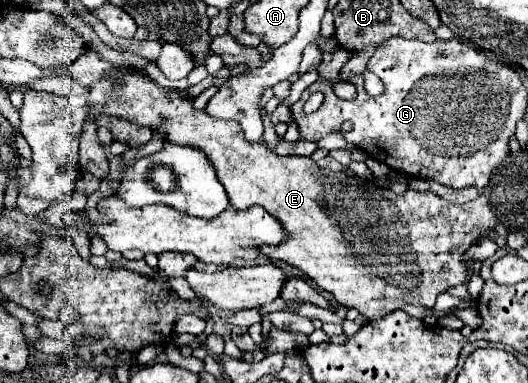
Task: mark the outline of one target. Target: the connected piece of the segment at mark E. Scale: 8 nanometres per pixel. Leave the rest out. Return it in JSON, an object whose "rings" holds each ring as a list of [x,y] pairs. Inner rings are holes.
{"rings":[[[123,72],[121,78],[123,78],[123,86],[121,86],[121,88],[115,88],[113,84],[109,84],[109,80],[101,80],[101,82],[93,84],[93,86],[89,88],[89,92],[93,94],[93,100],[107,100],[107,112],[101,112],[101,114],[121,116],[121,118],[133,120],[135,124],[149,126],[149,128],[157,130],[157,132],[159,132],[167,142],[171,142],[171,144],[193,146],[193,148],[203,150],[203,152],[209,156],[211,164],[215,166],[215,172],[217,172],[221,184],[223,184],[225,190],[227,190],[227,196],[229,196],[231,206],[235,206],[237,210],[245,210],[245,208],[249,208],[249,206],[259,204],[259,206],[267,208],[269,214],[277,216],[277,220],[281,220],[281,224],[285,226],[285,230],[287,230],[287,234],[289,234],[287,242],[283,242],[283,244],[279,244],[279,246],[265,246],[265,248],[261,248],[261,254],[265,254],[265,256],[271,258],[271,260],[283,260],[283,262],[287,262],[287,264],[299,268],[299,270],[301,270],[309,280],[313,280],[321,290],[329,292],[329,294],[335,298],[335,302],[339,302],[339,304],[343,304],[343,306],[347,306],[347,308],[359,310],[359,314],[363,314],[369,322],[379,320],[379,318],[385,316],[387,312],[399,308],[401,302],[403,302],[403,304],[417,304],[417,306],[423,306],[423,308],[433,308],[433,304],[435,304],[435,300],[437,300],[437,296],[439,296],[441,292],[445,292],[445,290],[449,290],[449,288],[453,288],[453,286],[459,286],[459,284],[465,284],[465,282],[467,282],[467,264],[465,264],[465,260],[463,260],[463,254],[465,254],[475,242],[479,242],[481,238],[491,238],[491,240],[495,240],[495,226],[497,226],[499,222],[497,222],[497,218],[495,218],[495,214],[493,214],[493,210],[491,210],[491,206],[489,206],[489,202],[487,202],[485,196],[479,196],[479,198],[475,198],[473,202],[467,202],[467,204],[463,204],[463,206],[457,206],[457,204],[445,202],[443,198],[435,196],[433,192],[415,192],[415,190],[407,190],[405,194],[393,194],[389,188],[383,188],[381,184],[375,184],[373,180],[361,180],[359,176],[345,174],[345,172],[321,170],[311,158],[305,158],[305,156],[277,156],[277,154],[271,152],[263,142],[249,144],[249,142],[243,138],[243,132],[241,132],[241,128],[239,128],[237,122],[227,122],[227,120],[211,118],[209,114],[205,114],[205,110],[195,110],[195,108],[191,106],[193,100],[181,98],[181,92],[173,92],[173,90],[161,88],[159,84],[151,82],[151,80],[149,80],[147,76],[143,76],[141,72]],[[117,92],[121,92],[121,100],[115,98]]]}

